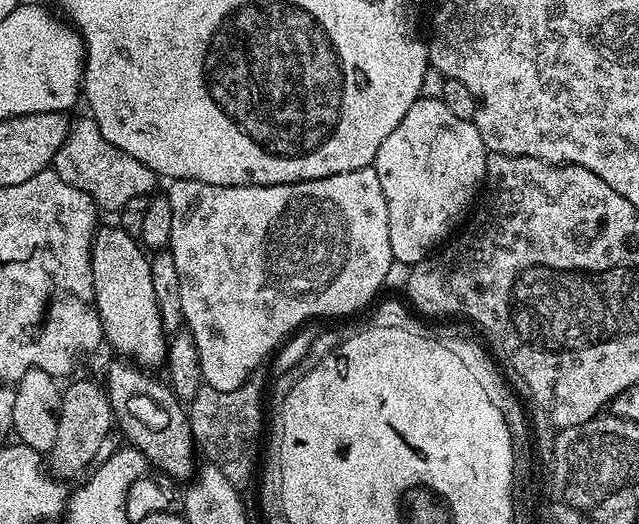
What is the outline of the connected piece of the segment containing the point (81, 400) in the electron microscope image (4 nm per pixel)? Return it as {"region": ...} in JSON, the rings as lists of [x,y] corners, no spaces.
{"region":[[[78,379],[70,388],[67,386],[62,392],[56,441],[48,452],[48,467],[53,477],[57,480],[73,481],[72,479],[86,466],[89,468],[103,454],[102,442],[105,441],[110,427],[112,431],[113,423],[114,414],[101,382],[93,383],[90,379]]]}

